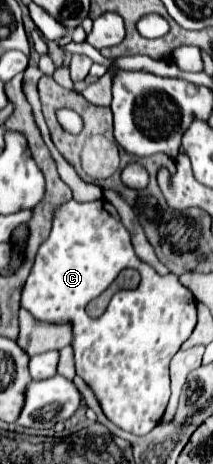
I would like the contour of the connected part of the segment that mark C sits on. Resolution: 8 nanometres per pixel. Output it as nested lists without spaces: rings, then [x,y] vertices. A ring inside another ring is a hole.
[[[99,199],[95,203],[67,201],[53,211],[53,227],[49,237],[45,239],[45,243],[41,243],[37,251],[33,269],[21,293],[21,307],[27,309],[39,321],[53,325],[59,323],[71,325],[75,373],[91,387],[105,417],[111,423],[133,435],[147,435],[155,425],[159,425],[171,395],[169,361],[179,351],[183,341],[187,341],[189,335],[193,333],[197,323],[197,305],[193,293],[179,283],[177,275],[169,273],[169,277],[161,277],[159,273],[155,273],[153,267],[137,259],[129,239],[129,231],[123,227],[115,207],[109,201],[105,199]],[[127,267],[137,269],[141,273],[137,289],[119,290],[113,295],[107,311],[99,319],[91,319],[85,313],[85,305],[93,297],[101,295],[103,289],[109,287],[111,279],[115,279],[119,271]]]

